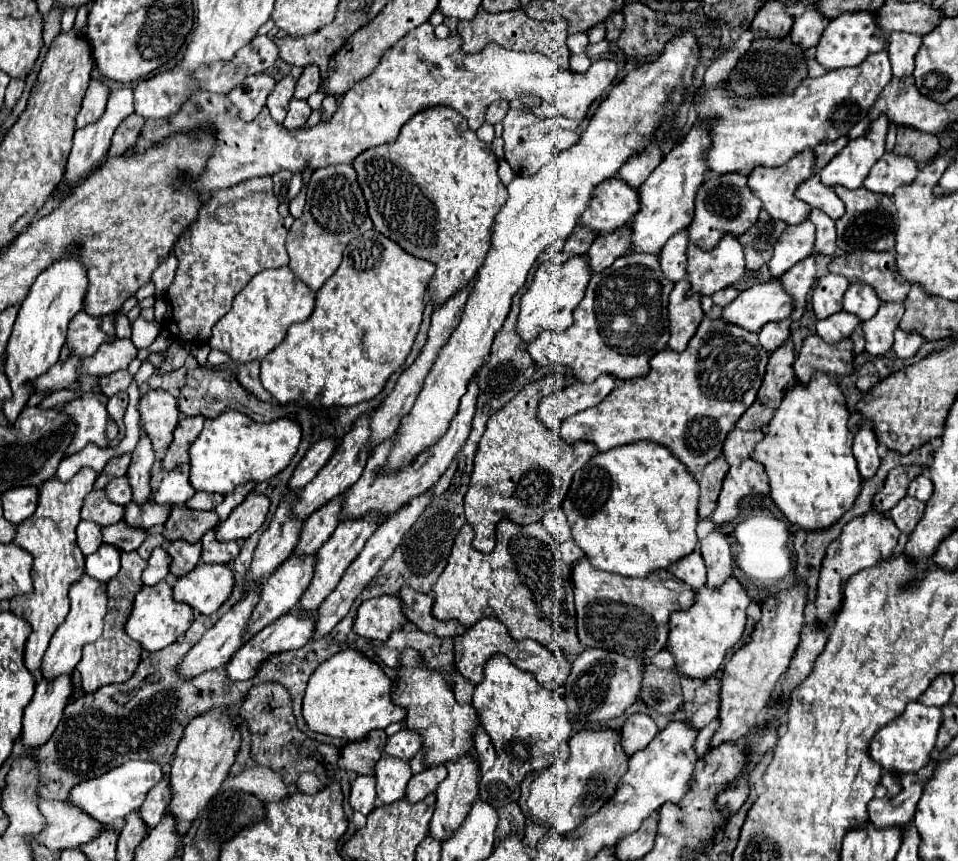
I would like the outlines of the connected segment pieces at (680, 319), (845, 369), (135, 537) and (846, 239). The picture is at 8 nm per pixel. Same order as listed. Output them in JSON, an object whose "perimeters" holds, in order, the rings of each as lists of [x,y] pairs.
{"perimeters":[[[[679,281],[669,297],[669,349],[673,351],[683,351],[687,347],[705,315],[701,309],[701,297],[687,295],[689,289],[689,281]]],[[[811,335],[805,339],[795,363],[795,375],[801,385],[809,383],[811,371],[825,375],[851,375],[853,373],[853,341],[843,339],[841,343],[829,345],[821,337]]],[[[119,521],[115,525],[101,529],[101,535],[103,535],[105,545],[113,545],[113,547],[129,553],[129,551],[135,551],[149,533],[143,529],[133,529],[129,525],[125,525],[123,521]]],[[[841,185],[835,187],[837,197],[845,203],[845,215],[837,221],[837,247],[847,253],[855,251],[891,251],[895,247],[895,225],[897,225],[897,209],[893,207],[893,199],[887,195],[871,193],[863,187],[857,191],[845,189]]]]}

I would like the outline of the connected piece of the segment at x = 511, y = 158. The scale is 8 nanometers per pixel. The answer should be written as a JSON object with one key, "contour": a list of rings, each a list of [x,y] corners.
{"contour":[[[509,109],[503,119],[503,141],[505,141],[505,161],[511,165],[515,175],[529,177],[535,175],[549,159],[551,153],[559,153],[563,149],[569,149],[579,141],[577,131],[563,129],[555,119],[535,117],[531,111],[521,109]]]}

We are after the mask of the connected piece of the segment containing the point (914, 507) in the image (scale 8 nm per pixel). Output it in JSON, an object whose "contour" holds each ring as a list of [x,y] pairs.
{"contour":[[[903,497],[891,511],[889,511],[889,517],[893,519],[893,523],[897,525],[897,529],[905,535],[909,535],[915,525],[921,521],[923,517],[923,509],[925,509],[925,503],[917,501],[915,497]]]}

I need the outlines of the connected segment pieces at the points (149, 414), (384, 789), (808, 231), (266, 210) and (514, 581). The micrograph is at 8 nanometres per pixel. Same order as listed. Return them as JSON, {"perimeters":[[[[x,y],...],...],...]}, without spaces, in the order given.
{"perimeters":[[[[157,389],[149,391],[139,399],[139,425],[149,435],[157,455],[163,455],[173,441],[173,429],[179,423],[179,407],[171,393]]],[[[383,755],[375,765],[377,797],[381,799],[381,803],[389,805],[403,799],[409,779],[411,779],[411,769],[407,761]]],[[[809,219],[799,225],[787,225],[769,261],[771,275],[781,277],[787,269],[809,257],[813,253],[813,245],[815,245],[815,225]]],[[[253,177],[235,187],[213,191],[201,203],[197,219],[173,247],[179,267],[165,295],[165,329],[175,339],[209,341],[213,325],[231,309],[235,295],[253,275],[287,265],[287,229],[283,229],[277,207],[271,177]]],[[[503,519],[497,525],[497,543],[493,553],[485,555],[473,549],[473,527],[465,525],[451,549],[445,571],[439,575],[433,593],[433,617],[439,621],[459,621],[463,627],[471,627],[477,619],[495,617],[499,619],[509,635],[517,641],[521,639],[537,639],[545,647],[549,647],[557,657],[567,657],[575,661],[581,653],[581,643],[577,639],[575,629],[575,607],[573,607],[573,587],[571,587],[571,567],[565,565],[559,557],[559,545],[545,531],[543,523],[531,523],[527,527],[515,525],[509,519]]]]}

